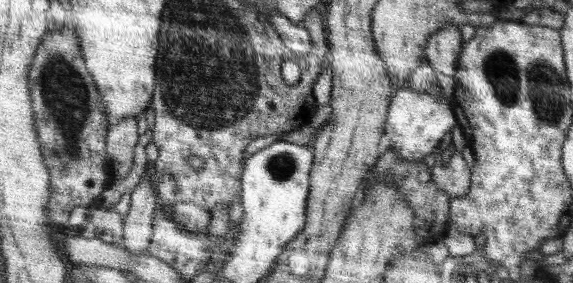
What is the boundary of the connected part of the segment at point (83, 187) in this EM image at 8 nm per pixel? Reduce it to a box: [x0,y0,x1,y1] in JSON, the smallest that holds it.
[30,27,108,227]

